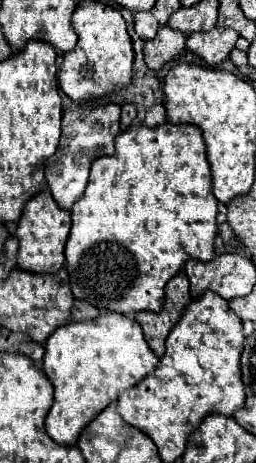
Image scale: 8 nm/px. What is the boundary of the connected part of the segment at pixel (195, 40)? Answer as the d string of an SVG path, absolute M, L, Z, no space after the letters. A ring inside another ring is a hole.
M214 27L210 31L200 31L200 33L190 33L190 39L186 41L188 49L202 57L210 67L220 65L230 51L236 45L236 39L240 37L234 29L222 29Z

